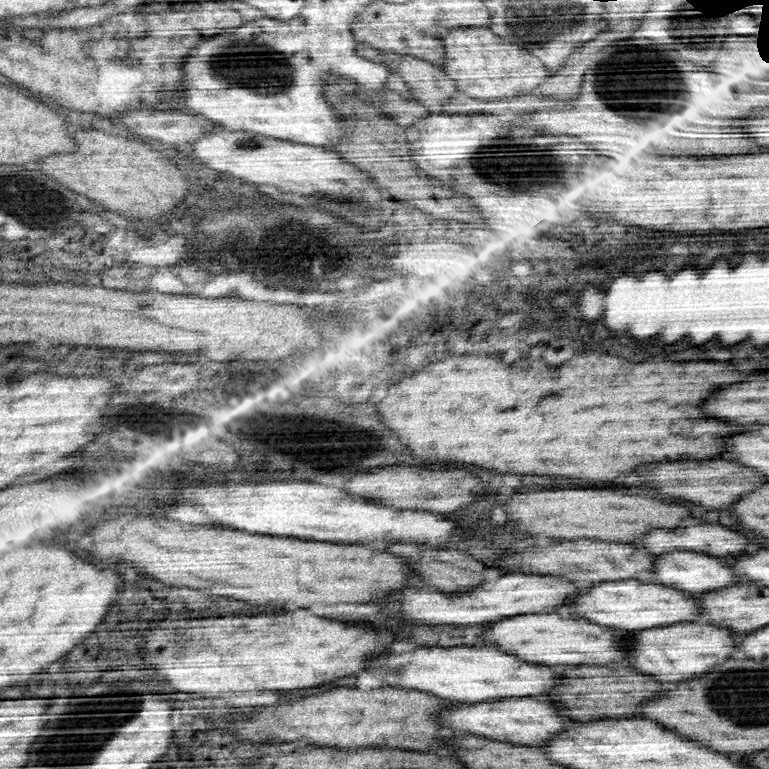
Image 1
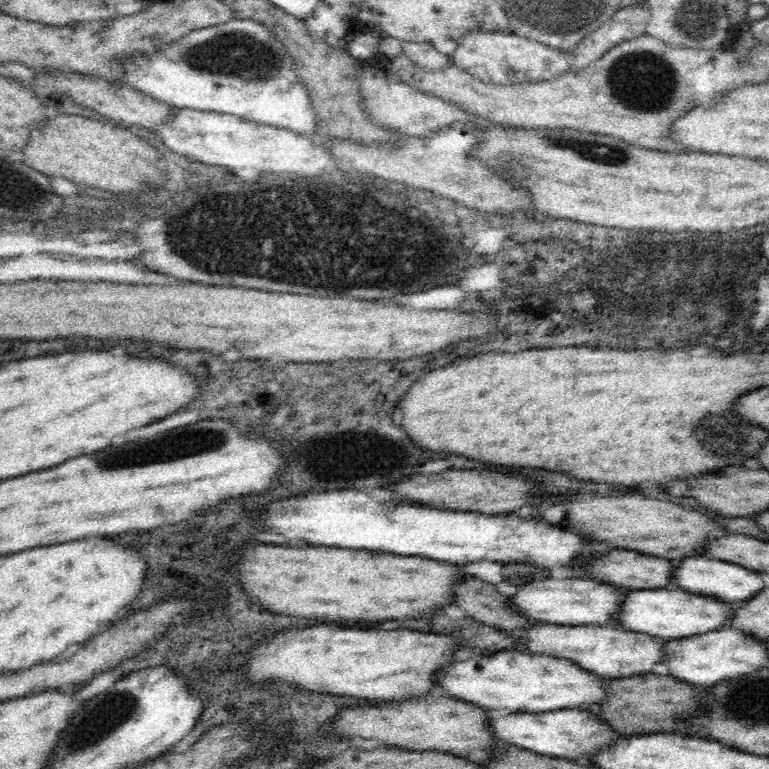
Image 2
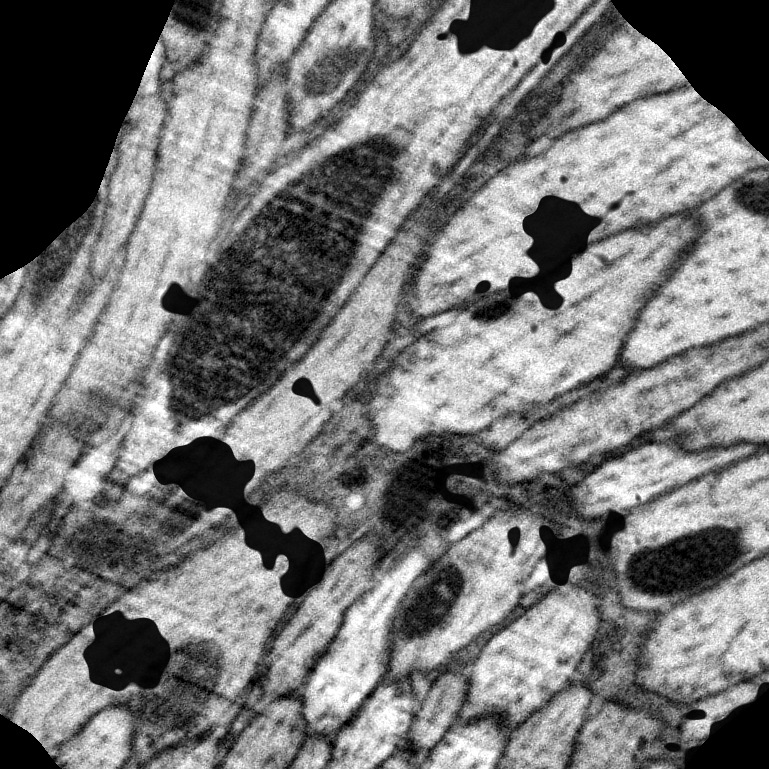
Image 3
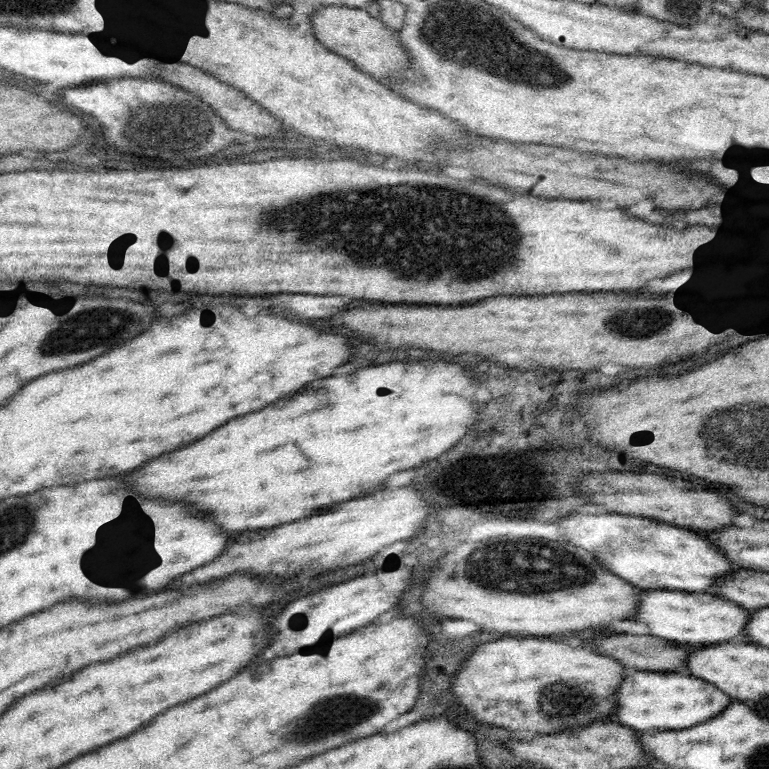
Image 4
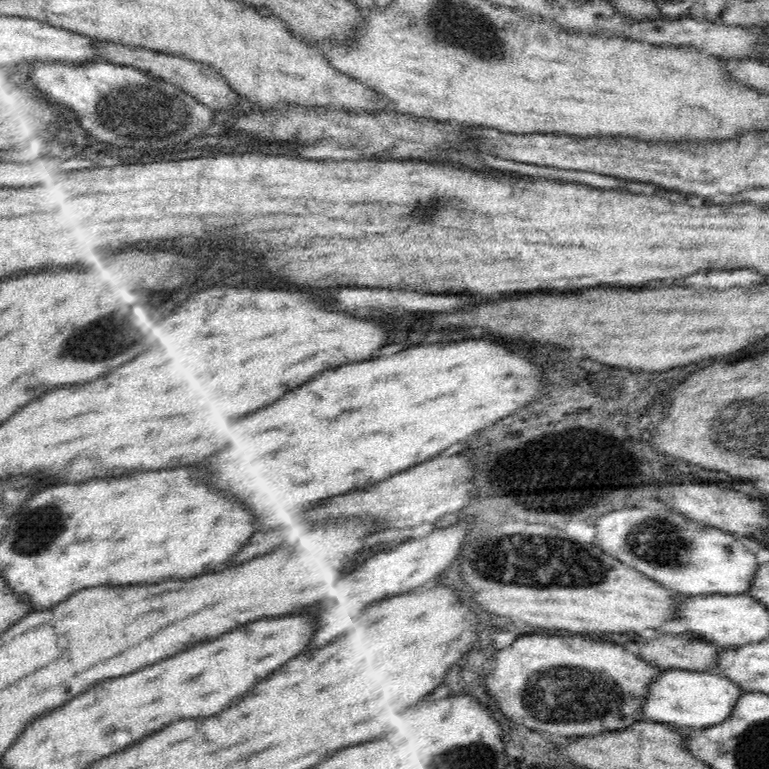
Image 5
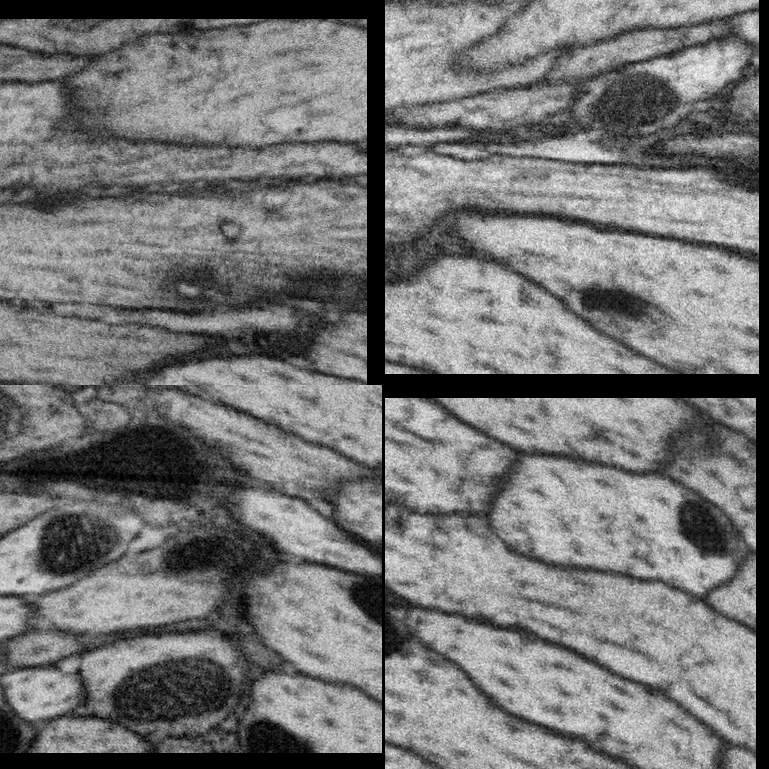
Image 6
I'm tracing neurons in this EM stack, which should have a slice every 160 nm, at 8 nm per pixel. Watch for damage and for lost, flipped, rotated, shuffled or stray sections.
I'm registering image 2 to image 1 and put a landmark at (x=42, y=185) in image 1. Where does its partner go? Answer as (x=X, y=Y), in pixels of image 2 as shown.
(x=50, y=180)

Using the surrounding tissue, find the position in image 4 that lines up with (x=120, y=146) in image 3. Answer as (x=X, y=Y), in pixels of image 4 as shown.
(x=385, y=29)

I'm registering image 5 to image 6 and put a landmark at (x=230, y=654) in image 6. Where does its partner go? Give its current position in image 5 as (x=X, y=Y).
(x=530, y=663)

